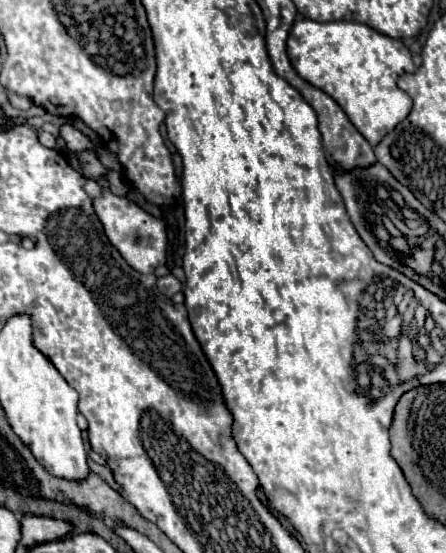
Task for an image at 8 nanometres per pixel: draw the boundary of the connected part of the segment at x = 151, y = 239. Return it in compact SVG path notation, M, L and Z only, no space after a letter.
M104 189L102 197L94 199L94 211L102 221L106 237L120 251L130 267L140 273L154 273L158 265L166 263L166 227L160 219L142 211L136 203L112 195L110 189Z

